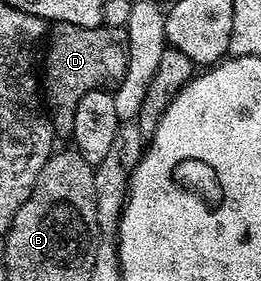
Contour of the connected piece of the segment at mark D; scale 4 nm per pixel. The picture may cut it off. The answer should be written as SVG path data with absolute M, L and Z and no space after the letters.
M54 23L45 38L47 55L41 58L41 94L56 135L71 138L73 110L85 92L114 87L125 76L127 31L122 25L104 24L81 28L77 24Z

